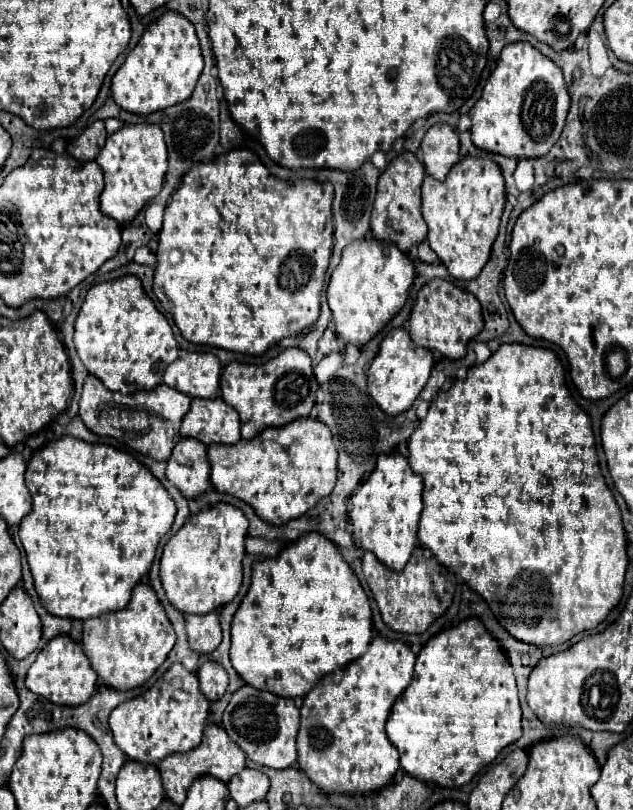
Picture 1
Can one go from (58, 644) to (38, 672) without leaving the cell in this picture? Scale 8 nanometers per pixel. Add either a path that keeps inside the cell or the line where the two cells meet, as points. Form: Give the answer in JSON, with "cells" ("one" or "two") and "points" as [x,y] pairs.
{"cells":"one","points":[[46,663]]}

